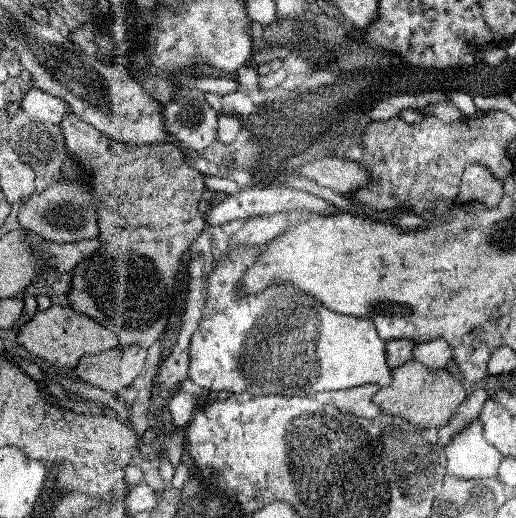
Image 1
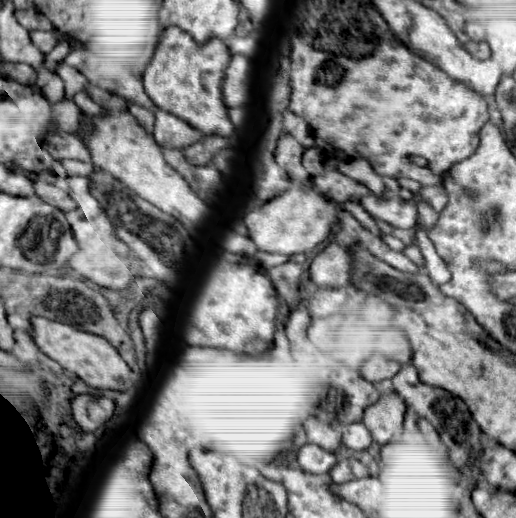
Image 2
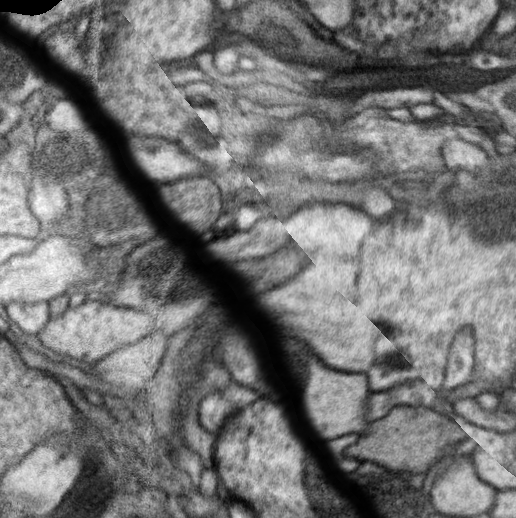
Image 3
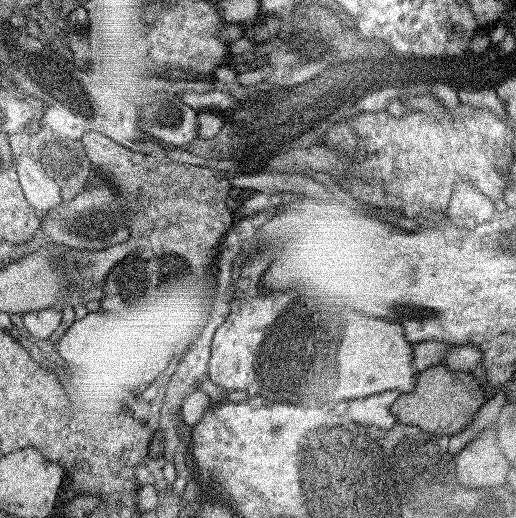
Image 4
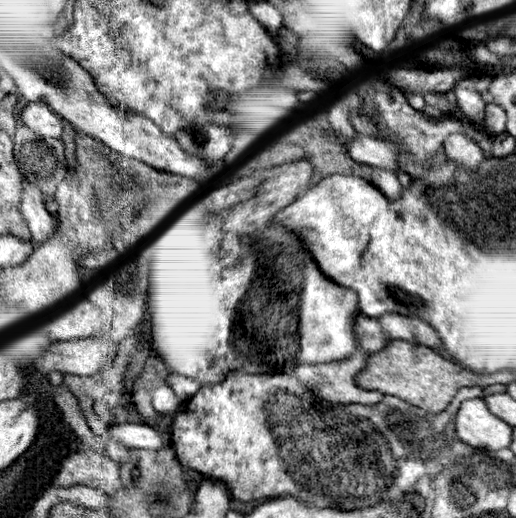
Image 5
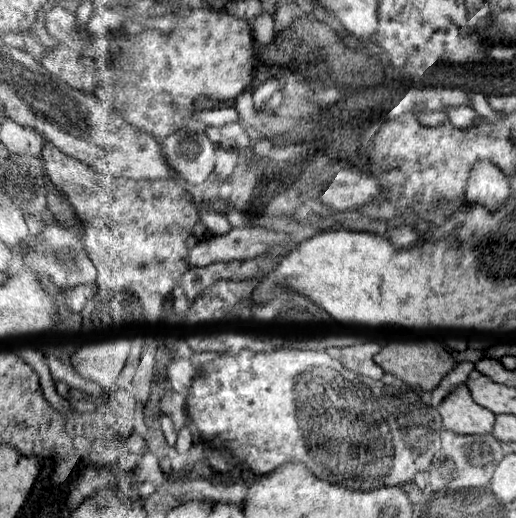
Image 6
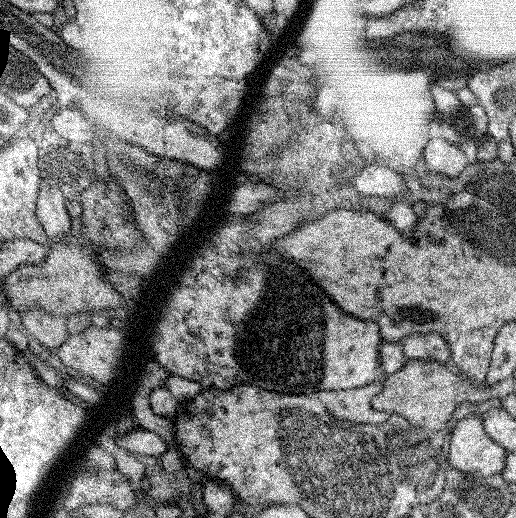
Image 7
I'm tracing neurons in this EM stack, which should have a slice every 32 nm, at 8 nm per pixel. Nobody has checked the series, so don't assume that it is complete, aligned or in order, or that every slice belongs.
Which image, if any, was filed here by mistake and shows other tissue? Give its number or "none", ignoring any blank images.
2

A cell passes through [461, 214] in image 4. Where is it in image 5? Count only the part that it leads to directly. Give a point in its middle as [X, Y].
[460, 149]

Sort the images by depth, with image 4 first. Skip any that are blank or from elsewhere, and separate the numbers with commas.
4, 1, 6, 3, 7, 5

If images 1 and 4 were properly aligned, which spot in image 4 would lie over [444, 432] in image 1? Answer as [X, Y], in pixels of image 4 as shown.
[456, 439]

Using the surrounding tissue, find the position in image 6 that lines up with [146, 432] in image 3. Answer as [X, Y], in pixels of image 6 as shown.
[125, 398]

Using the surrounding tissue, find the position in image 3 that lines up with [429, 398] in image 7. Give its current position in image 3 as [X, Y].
[410, 441]

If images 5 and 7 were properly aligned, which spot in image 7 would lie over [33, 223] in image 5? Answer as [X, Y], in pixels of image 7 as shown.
[51, 227]

